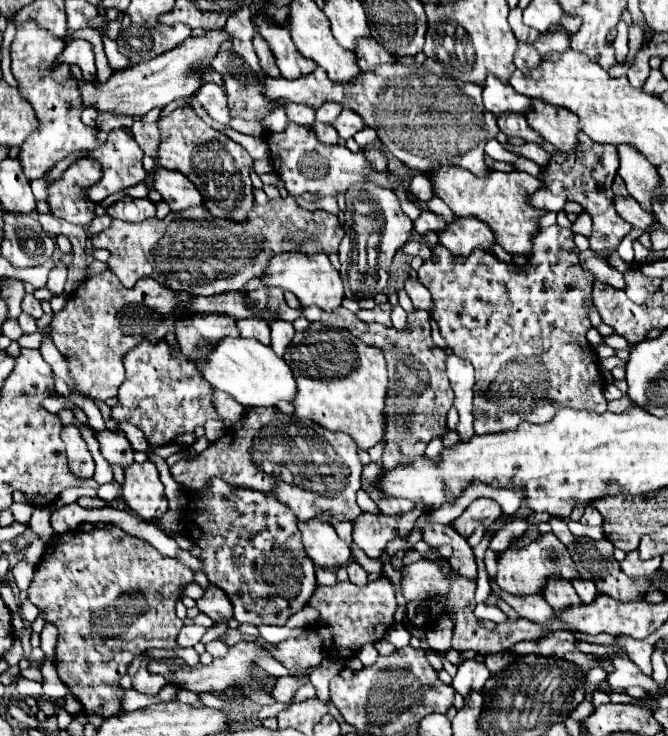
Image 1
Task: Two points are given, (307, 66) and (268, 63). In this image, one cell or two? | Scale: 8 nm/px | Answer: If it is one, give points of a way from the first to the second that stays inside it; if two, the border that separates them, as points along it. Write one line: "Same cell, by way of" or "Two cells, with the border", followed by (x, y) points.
Two cells, with the border (256, 32), (261, 34), (264, 40), (267, 40), (267, 43), (273, 50), (277, 60), (277, 67), (282, 76)

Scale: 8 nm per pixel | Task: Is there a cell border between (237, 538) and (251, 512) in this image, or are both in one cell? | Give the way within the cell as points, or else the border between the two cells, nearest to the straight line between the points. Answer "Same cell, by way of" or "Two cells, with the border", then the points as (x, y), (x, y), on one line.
Same cell, by way of (238, 524)

